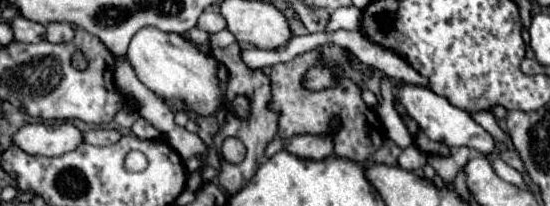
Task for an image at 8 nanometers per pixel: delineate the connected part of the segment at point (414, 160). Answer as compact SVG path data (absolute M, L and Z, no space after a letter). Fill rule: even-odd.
M415 146L405 148L398 157L398 165L408 171L421 170L427 164L427 156L421 154Z

